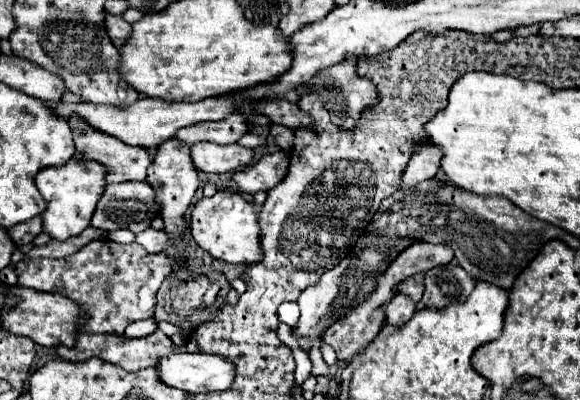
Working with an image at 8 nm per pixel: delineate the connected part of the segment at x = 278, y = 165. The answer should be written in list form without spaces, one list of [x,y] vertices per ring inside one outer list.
[[[280,150],[276,154],[266,154],[254,166],[234,172],[232,180],[242,192],[248,192],[248,194],[254,194],[260,190],[272,190],[276,184],[280,184],[286,178],[288,166],[290,166],[290,156],[288,152]]]

